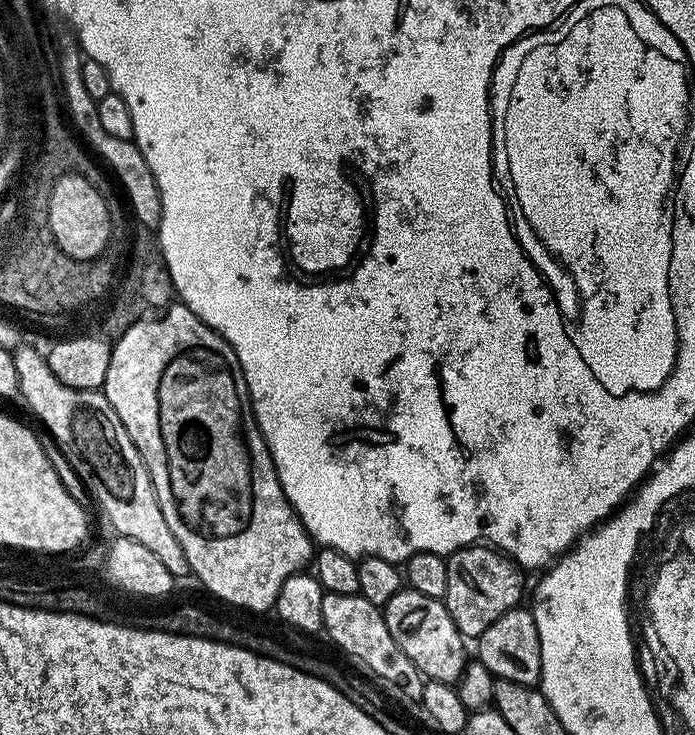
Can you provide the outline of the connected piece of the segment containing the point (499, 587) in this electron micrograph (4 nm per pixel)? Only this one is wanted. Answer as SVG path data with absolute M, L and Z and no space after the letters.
M491 546L460 548L447 557L447 561L448 577L443 602L454 626L458 626L465 638L479 638L490 622L498 622L506 610L517 607L523 596L525 599L525 573L520 565Z

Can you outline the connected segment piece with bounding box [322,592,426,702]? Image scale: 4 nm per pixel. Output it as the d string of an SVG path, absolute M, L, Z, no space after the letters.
M325 592L322 598L322 622L324 623L323 631L325 633L328 632L329 638L346 655L353 656L356 660L361 660L374 675L381 676L390 687L397 688L406 699L413 700L413 702L420 701L426 678L418 670L418 666L414 666L414 662L410 662L410 658L406 658L406 654L402 654L402 646L398 646L398 642L394 642L393 636L390 635L390 630L386 630L383 611L376 608L374 602L366 602L366 598L362 598L358 594Z

